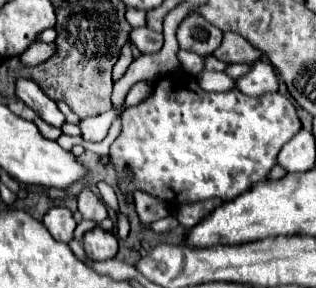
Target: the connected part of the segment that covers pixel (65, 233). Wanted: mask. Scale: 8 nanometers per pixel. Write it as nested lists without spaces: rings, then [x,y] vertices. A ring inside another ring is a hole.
[[[65,206],[49,208],[49,212],[43,216],[43,224],[49,230],[49,234],[59,242],[69,242],[77,226],[77,222],[73,220],[73,214]]]

